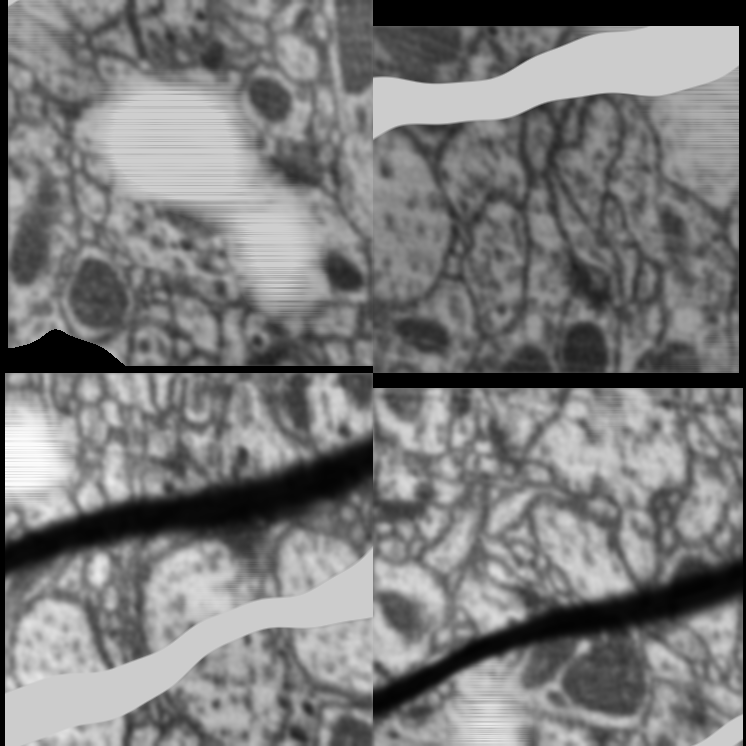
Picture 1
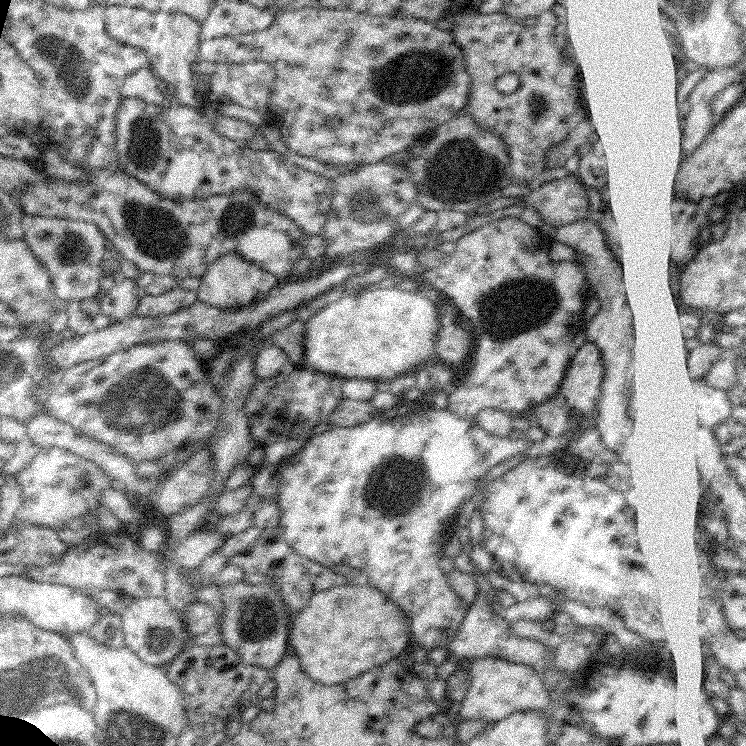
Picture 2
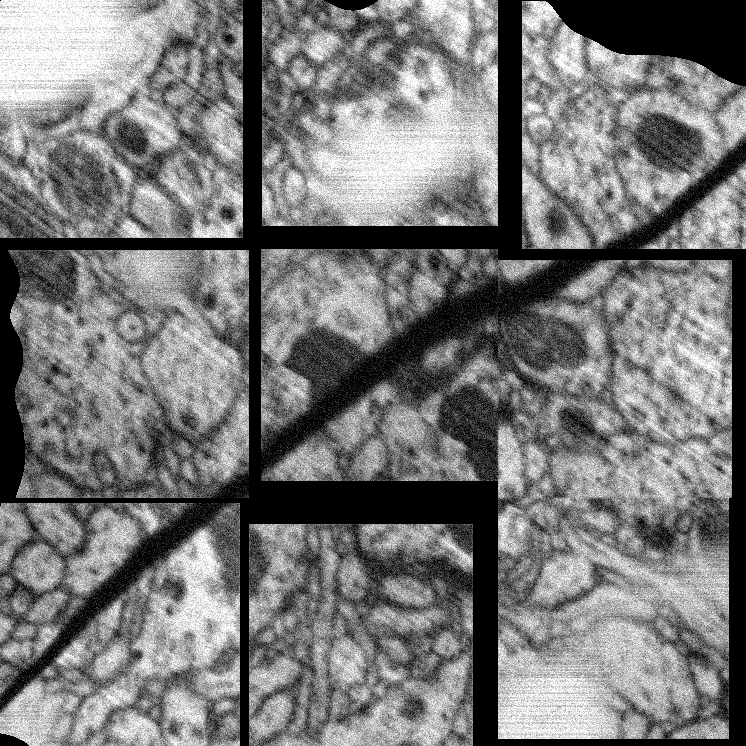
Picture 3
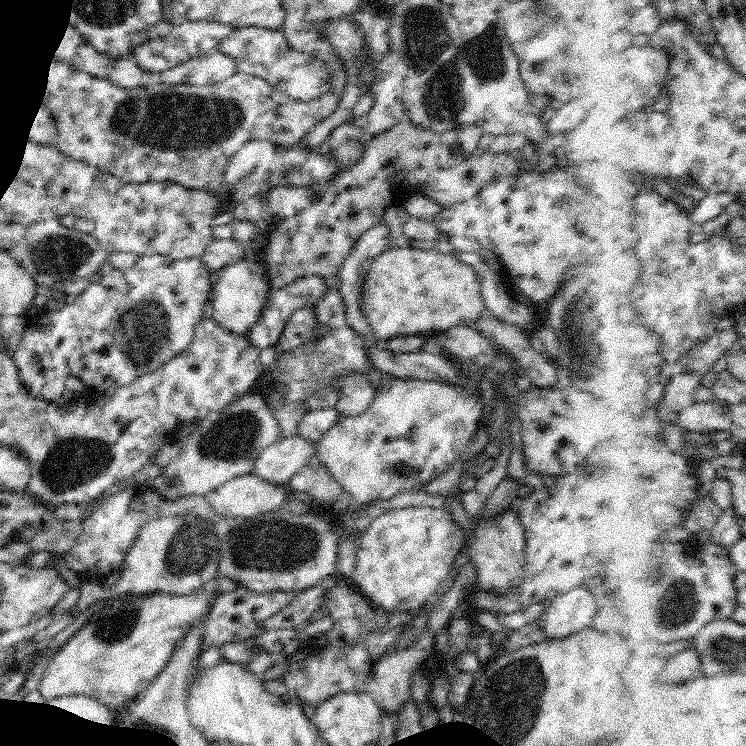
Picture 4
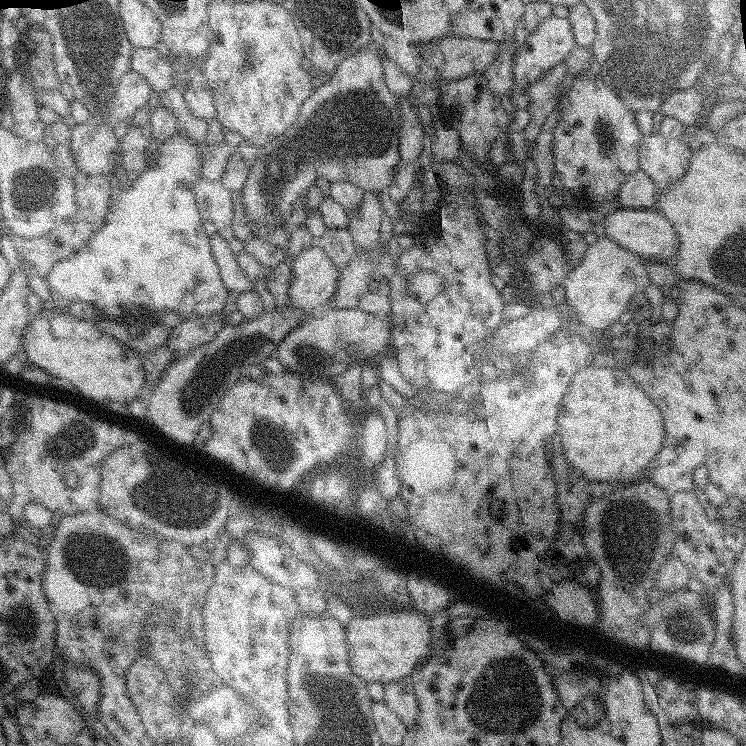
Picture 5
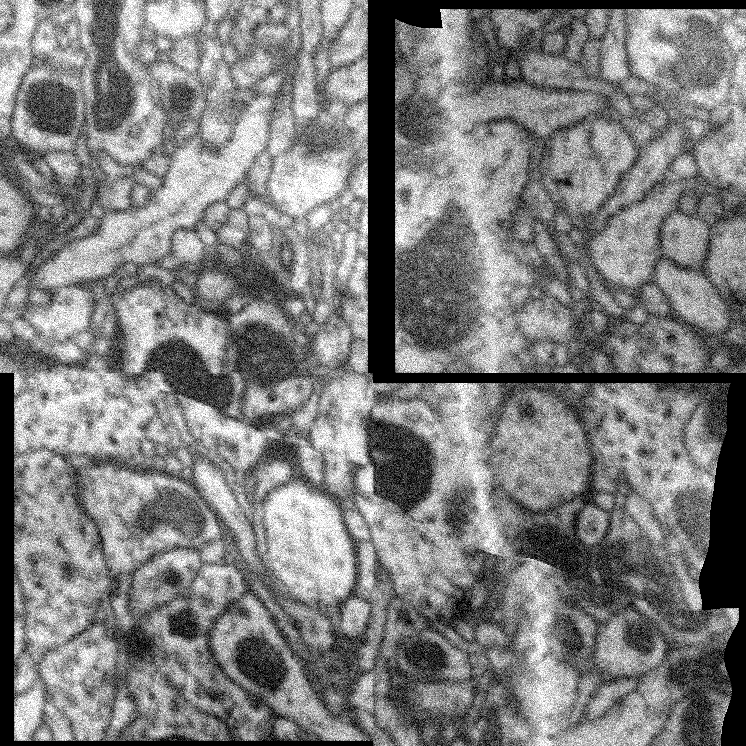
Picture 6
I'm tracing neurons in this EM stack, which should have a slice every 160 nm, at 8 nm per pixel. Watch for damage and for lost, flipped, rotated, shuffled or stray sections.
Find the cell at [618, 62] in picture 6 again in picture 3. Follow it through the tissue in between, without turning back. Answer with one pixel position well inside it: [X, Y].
[52, 704]

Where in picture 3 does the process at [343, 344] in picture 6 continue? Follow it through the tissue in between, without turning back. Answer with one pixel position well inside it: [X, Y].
[371, 457]

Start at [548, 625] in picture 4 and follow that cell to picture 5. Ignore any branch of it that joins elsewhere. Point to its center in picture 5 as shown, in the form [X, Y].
[640, 230]

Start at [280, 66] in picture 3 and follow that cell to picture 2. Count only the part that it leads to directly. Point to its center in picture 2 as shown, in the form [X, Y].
[11, 496]

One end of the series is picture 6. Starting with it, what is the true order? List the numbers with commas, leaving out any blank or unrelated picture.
6, 3, 2, 5, 1, 4

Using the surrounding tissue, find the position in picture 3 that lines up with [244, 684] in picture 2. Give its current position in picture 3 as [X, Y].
[100, 231]

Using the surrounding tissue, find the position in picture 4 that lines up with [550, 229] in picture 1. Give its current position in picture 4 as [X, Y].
[219, 4]

